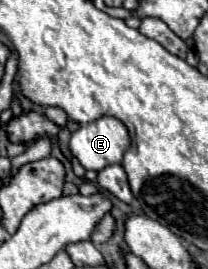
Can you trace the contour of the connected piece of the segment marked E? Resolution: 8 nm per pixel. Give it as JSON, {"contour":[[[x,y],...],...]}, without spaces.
{"contour":[[[101,116],[95,122],[79,126],[69,138],[71,154],[79,160],[79,164],[85,170],[95,170],[95,172],[103,170],[105,166],[119,164],[127,148],[129,148],[129,132],[125,130],[125,124],[121,120],[111,118],[111,116]]]}

